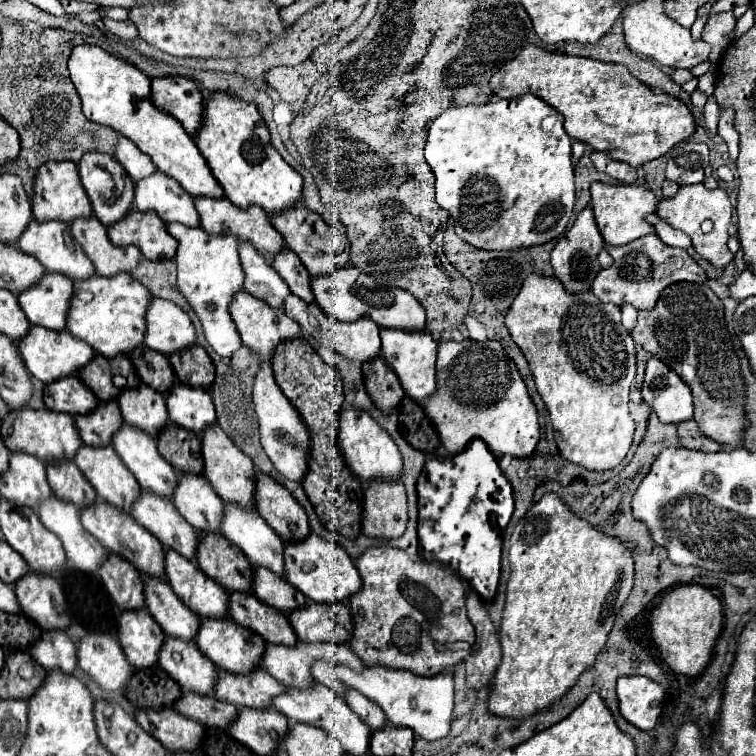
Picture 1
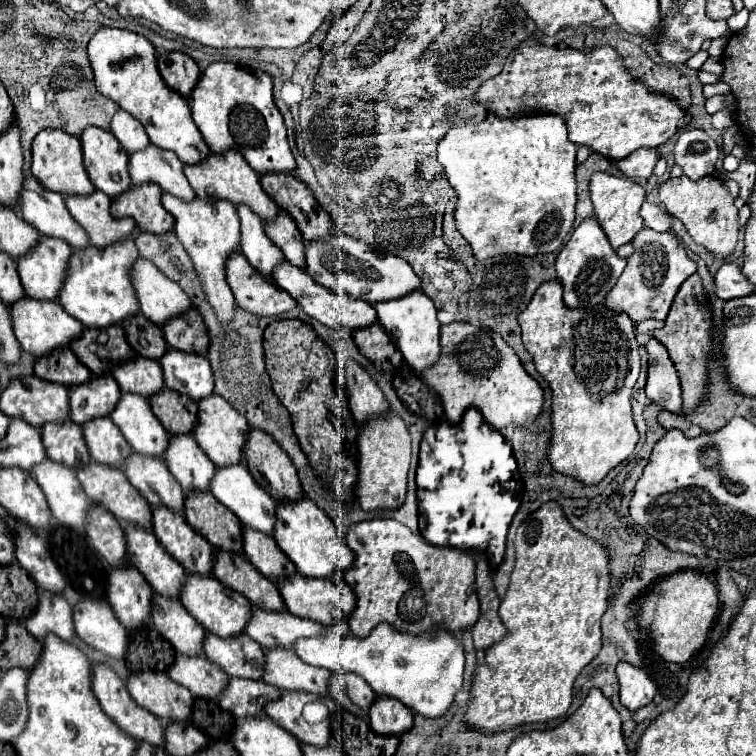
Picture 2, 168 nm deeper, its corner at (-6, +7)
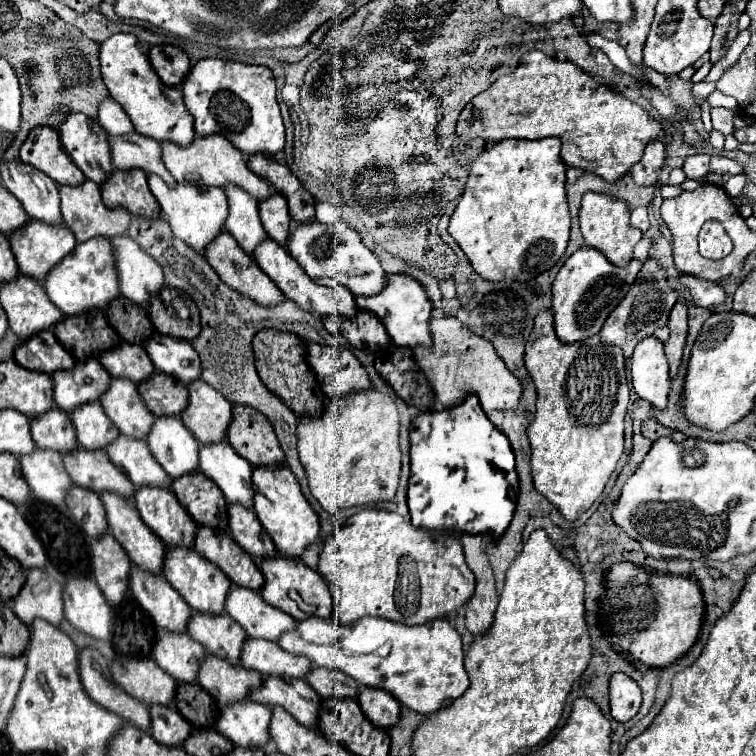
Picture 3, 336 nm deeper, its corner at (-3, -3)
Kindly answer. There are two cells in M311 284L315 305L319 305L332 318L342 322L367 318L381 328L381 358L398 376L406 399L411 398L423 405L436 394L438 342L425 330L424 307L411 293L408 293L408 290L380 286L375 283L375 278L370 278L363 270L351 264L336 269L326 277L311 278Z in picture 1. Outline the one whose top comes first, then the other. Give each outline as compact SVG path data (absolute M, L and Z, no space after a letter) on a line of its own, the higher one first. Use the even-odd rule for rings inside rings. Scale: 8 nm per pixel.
M351 264L336 269L326 277L311 278L315 305L324 309L326 314L342 322L358 321L367 318L384 329L409 332L422 332L426 329L426 312L419 301L408 290L380 286L375 278L370 278L363 270Z
M381 328L380 338L382 341L381 358L398 376L400 385L404 388L406 399L411 398L418 404L426 404L426 400L436 394L438 342L426 330L409 332Z

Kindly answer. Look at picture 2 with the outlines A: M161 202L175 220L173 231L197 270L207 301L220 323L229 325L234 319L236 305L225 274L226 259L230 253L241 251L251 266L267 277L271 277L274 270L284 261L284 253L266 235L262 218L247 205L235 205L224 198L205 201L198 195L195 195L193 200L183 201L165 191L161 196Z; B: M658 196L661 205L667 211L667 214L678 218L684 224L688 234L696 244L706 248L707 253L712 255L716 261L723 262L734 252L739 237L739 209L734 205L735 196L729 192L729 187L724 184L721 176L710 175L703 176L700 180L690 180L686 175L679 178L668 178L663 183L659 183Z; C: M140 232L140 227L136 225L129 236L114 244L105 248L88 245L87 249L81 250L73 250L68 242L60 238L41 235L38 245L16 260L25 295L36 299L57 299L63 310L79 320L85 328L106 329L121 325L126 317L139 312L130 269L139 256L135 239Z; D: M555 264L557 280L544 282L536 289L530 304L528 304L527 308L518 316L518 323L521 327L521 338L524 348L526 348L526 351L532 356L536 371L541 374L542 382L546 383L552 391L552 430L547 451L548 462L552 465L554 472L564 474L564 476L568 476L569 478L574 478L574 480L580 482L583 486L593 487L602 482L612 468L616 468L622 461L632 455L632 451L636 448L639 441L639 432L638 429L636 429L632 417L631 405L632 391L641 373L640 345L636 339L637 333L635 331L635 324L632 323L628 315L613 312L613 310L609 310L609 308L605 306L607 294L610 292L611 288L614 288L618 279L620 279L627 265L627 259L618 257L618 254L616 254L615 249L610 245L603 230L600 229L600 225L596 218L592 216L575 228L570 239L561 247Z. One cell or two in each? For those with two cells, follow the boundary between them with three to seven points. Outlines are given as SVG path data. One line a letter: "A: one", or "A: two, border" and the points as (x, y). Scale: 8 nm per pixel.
A: two, border (235, 205), (240, 224), (240, 250)
B: one
C: two, border (73, 250), (69, 255), (65, 276), (58, 290), (57, 298)
D: two, border (557, 280), (562, 289), (562, 301), (567, 306), (589, 309), (596, 304), (604, 304)

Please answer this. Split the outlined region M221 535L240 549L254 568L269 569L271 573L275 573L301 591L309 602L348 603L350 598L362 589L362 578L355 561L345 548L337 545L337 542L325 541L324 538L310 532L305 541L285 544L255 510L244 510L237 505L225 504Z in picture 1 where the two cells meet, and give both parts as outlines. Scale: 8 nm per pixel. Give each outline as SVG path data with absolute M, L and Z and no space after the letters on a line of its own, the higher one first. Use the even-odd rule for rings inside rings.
M225 504L224 518L221 520L221 535L240 549L254 568L265 567L271 573L285 579L285 541L276 535L276 532L269 527L267 521L264 521L257 511L244 510L237 505Z
M311 533L307 540L285 544L284 548L285 581L296 587L309 602L337 604L348 603L350 598L362 589L362 578L355 561L345 548L337 542L325 541Z

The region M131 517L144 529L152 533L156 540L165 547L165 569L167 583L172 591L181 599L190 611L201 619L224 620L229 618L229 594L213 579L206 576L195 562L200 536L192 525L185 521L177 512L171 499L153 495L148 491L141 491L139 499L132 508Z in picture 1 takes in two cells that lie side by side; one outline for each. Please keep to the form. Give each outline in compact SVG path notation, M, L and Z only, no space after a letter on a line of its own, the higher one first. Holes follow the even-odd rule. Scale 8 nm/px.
M141 491L132 508L131 517L152 533L165 550L176 551L188 561L195 562L200 536L180 516L171 499Z
M176 551L165 552L166 581L182 603L201 619L229 618L228 592L206 576L197 562L188 561Z

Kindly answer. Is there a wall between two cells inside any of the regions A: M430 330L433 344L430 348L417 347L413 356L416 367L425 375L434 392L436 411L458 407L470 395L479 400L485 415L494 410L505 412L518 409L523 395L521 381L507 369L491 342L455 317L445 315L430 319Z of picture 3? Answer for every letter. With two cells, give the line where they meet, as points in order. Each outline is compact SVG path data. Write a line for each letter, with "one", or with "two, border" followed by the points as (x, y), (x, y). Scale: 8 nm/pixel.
A: one

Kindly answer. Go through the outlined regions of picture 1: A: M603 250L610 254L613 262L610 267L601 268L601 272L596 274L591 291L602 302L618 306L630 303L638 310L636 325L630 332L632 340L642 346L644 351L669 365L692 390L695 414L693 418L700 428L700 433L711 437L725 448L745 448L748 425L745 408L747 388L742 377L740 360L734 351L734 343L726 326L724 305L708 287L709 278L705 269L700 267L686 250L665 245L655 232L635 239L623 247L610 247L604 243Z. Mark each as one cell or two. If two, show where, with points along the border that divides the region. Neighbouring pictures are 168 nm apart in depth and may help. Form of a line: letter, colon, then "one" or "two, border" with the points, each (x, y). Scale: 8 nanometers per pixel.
A: two, border (706, 284), (688, 280), (677, 281), (668, 285), (652, 306), (638, 310)

